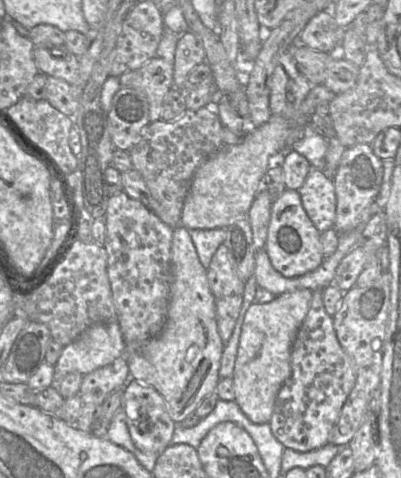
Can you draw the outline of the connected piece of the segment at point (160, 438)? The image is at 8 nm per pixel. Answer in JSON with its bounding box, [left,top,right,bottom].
[121,378,176,454]

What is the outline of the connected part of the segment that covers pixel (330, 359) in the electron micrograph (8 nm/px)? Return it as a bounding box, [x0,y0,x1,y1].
[269,291,356,452]

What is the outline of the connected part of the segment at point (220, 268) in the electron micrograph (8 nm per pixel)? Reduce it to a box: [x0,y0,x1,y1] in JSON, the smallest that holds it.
[207,243,245,344]

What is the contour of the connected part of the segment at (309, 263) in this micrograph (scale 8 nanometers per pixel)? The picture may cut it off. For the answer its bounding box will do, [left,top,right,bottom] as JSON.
[265,189,324,277]

